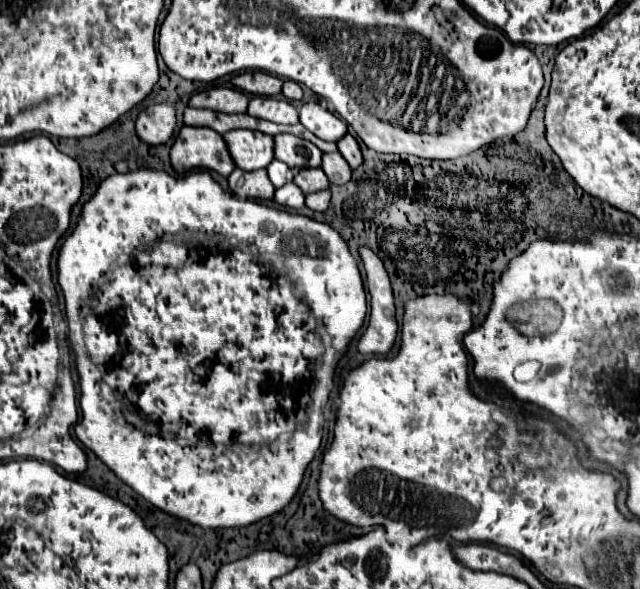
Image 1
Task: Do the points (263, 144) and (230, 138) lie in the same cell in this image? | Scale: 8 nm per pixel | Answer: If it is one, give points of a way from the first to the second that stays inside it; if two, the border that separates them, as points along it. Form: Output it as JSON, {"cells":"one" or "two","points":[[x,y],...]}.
{"cells":"one","points":[[250,141],[245,134],[239,136]]}

